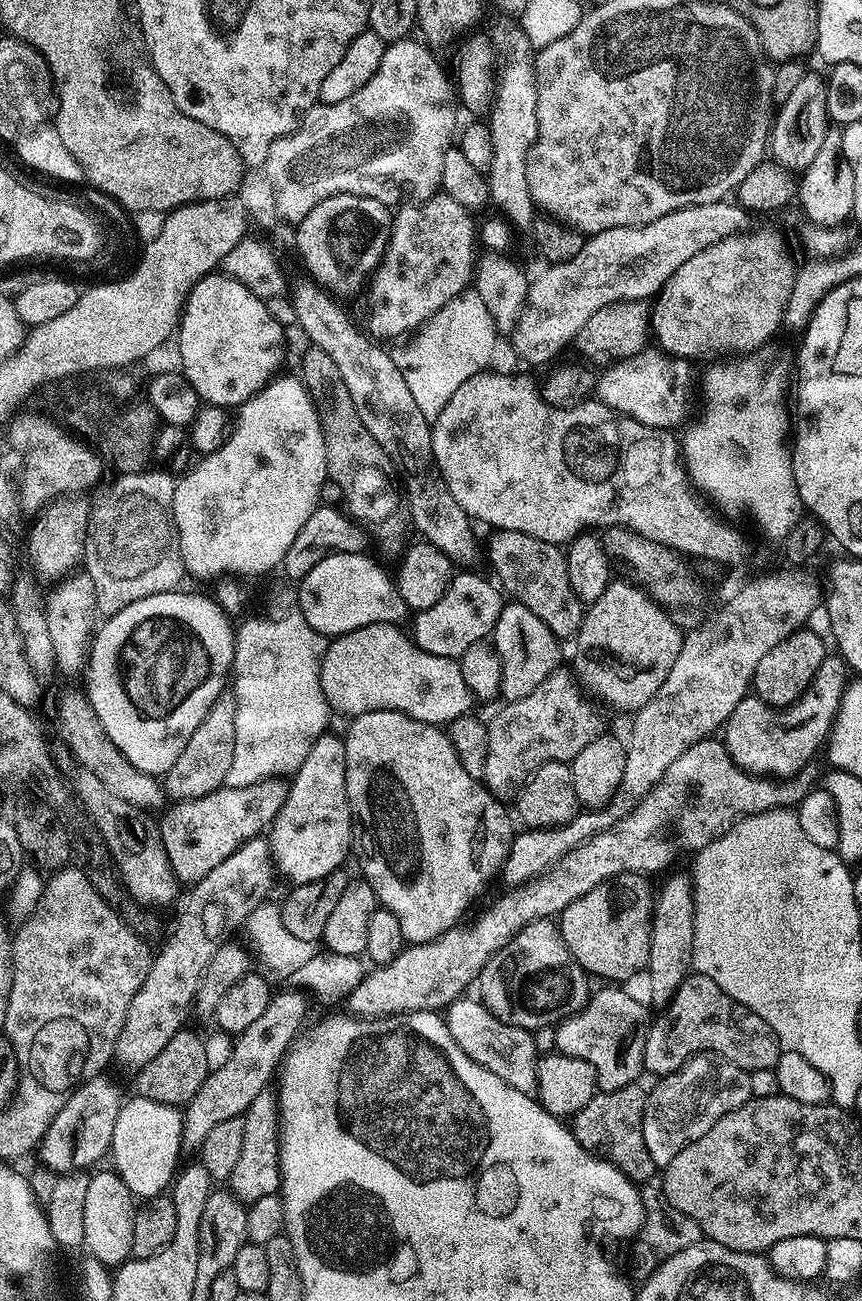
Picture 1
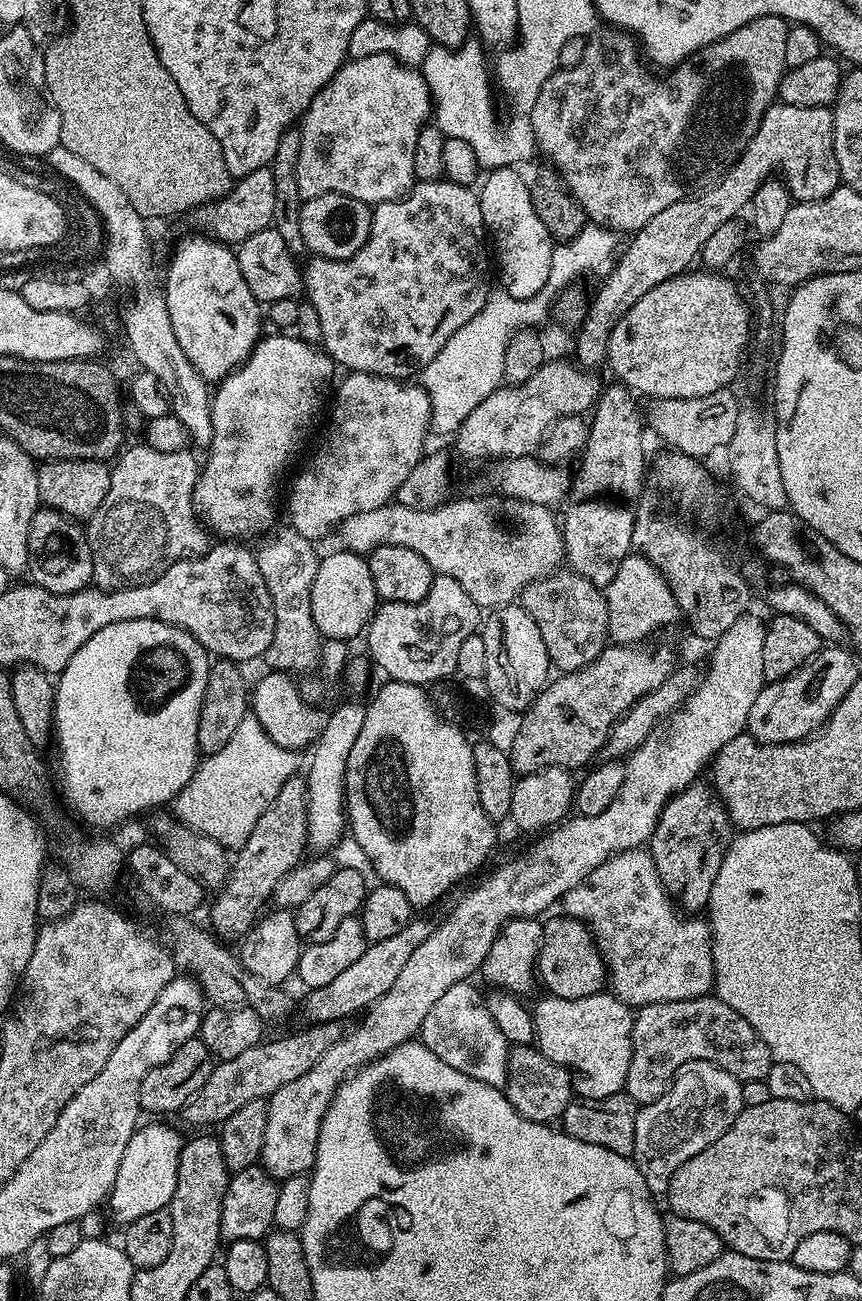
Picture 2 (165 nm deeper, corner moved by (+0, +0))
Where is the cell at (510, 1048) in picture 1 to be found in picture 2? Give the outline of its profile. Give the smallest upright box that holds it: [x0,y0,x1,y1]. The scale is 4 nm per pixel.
[418,982,509,1089]

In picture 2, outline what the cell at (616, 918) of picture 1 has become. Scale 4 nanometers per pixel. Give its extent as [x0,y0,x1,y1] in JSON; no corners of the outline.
[536,914,606,1000]

